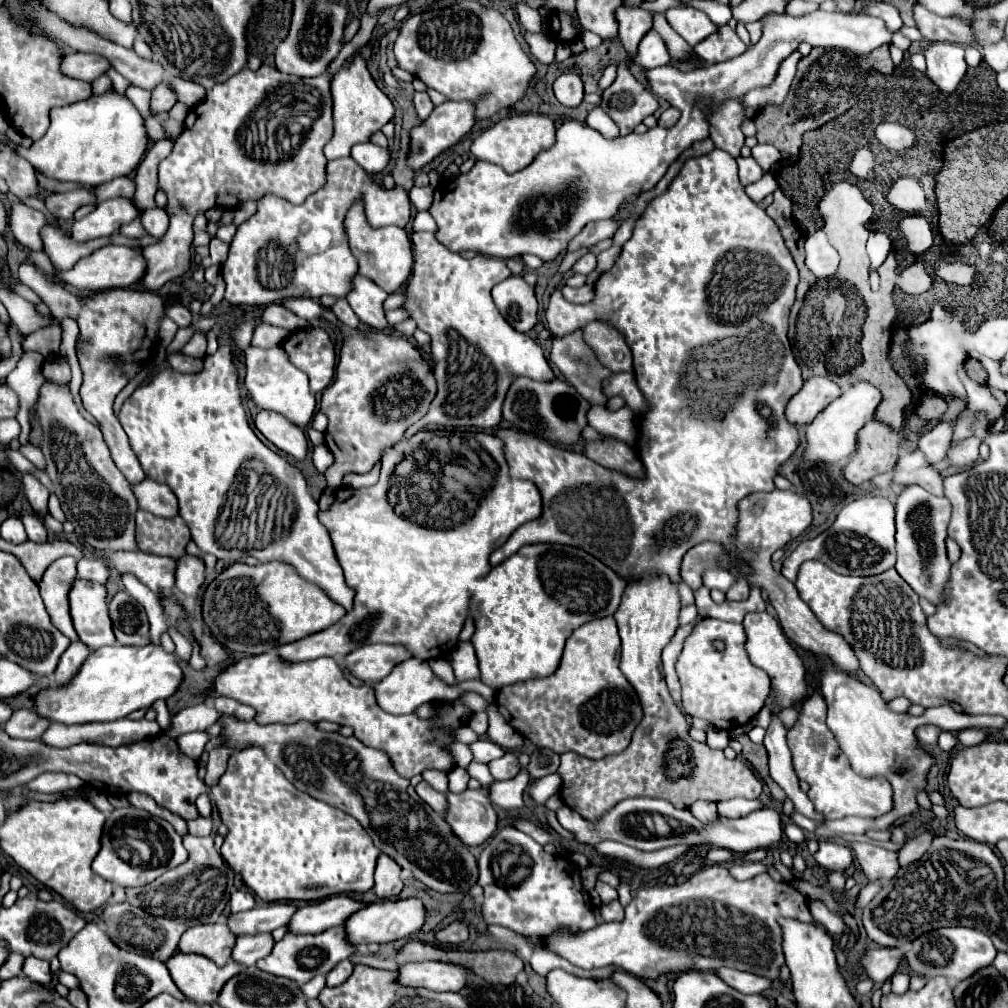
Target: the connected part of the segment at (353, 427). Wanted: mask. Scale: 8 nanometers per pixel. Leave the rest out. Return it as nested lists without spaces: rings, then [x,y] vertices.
[[[331,310],[325,320],[339,324],[347,336],[341,346],[335,380],[325,388],[319,408],[329,418],[325,432],[327,444],[333,438],[341,450],[341,454],[335,454],[335,464],[325,472],[327,484],[335,486],[347,472],[371,472],[381,460],[383,450],[403,440],[405,430],[427,414],[437,388],[429,364],[407,338],[349,330]]]

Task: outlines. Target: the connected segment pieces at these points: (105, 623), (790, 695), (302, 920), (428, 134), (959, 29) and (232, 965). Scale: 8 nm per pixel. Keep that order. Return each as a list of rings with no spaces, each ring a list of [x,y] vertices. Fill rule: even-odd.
[[[77,578],[69,592],[69,604],[79,640],[91,648],[91,652],[117,642],[107,612],[107,590],[103,584]]]
[[[749,612],[745,614],[743,619],[743,627],[747,640],[745,640],[745,650],[749,654],[749,658],[753,660],[755,666],[759,666],[761,670],[765,670],[771,678],[771,698],[767,698],[767,708],[771,708],[769,704],[775,702],[781,708],[791,708],[797,700],[805,698],[807,692],[807,684],[805,684],[805,668],[801,658],[797,656],[795,648],[789,644],[789,640],[785,638],[785,634],[781,632],[779,622],[767,614],[767,612]]]
[[[329,896],[325,900],[313,902],[297,910],[297,914],[289,920],[289,930],[303,934],[319,934],[327,928],[341,926],[353,912],[367,906],[365,902],[353,900],[351,896]]]
[[[451,100],[445,102],[441,106],[437,106],[433,110],[433,114],[417,128],[411,130],[411,152],[409,152],[409,166],[413,170],[421,170],[427,162],[431,162],[431,158],[435,158],[439,152],[443,152],[445,148],[457,144],[477,122],[475,116],[475,108],[473,104],[465,102],[465,100]]]
[[[917,4],[915,22],[917,28],[923,32],[925,40],[929,42],[941,40],[941,42],[957,42],[957,44],[973,46],[973,32],[969,32],[969,24],[965,24],[965,20],[957,20],[957,16],[943,18]]]
[[[175,952],[165,966],[179,990],[197,1004],[213,1004],[225,982],[241,970],[241,964],[233,960],[225,966],[217,966],[207,956],[185,952]]]

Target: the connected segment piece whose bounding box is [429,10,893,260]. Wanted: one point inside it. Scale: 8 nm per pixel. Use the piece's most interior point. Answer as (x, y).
(584, 177)

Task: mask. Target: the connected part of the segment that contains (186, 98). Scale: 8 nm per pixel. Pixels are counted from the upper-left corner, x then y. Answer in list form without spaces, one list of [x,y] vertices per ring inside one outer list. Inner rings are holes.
[[[171,78],[169,84],[171,84],[173,90],[177,92],[179,102],[183,102],[185,106],[195,106],[195,104],[199,104],[199,102],[205,98],[205,90],[203,90],[201,86],[195,86],[193,82]]]

